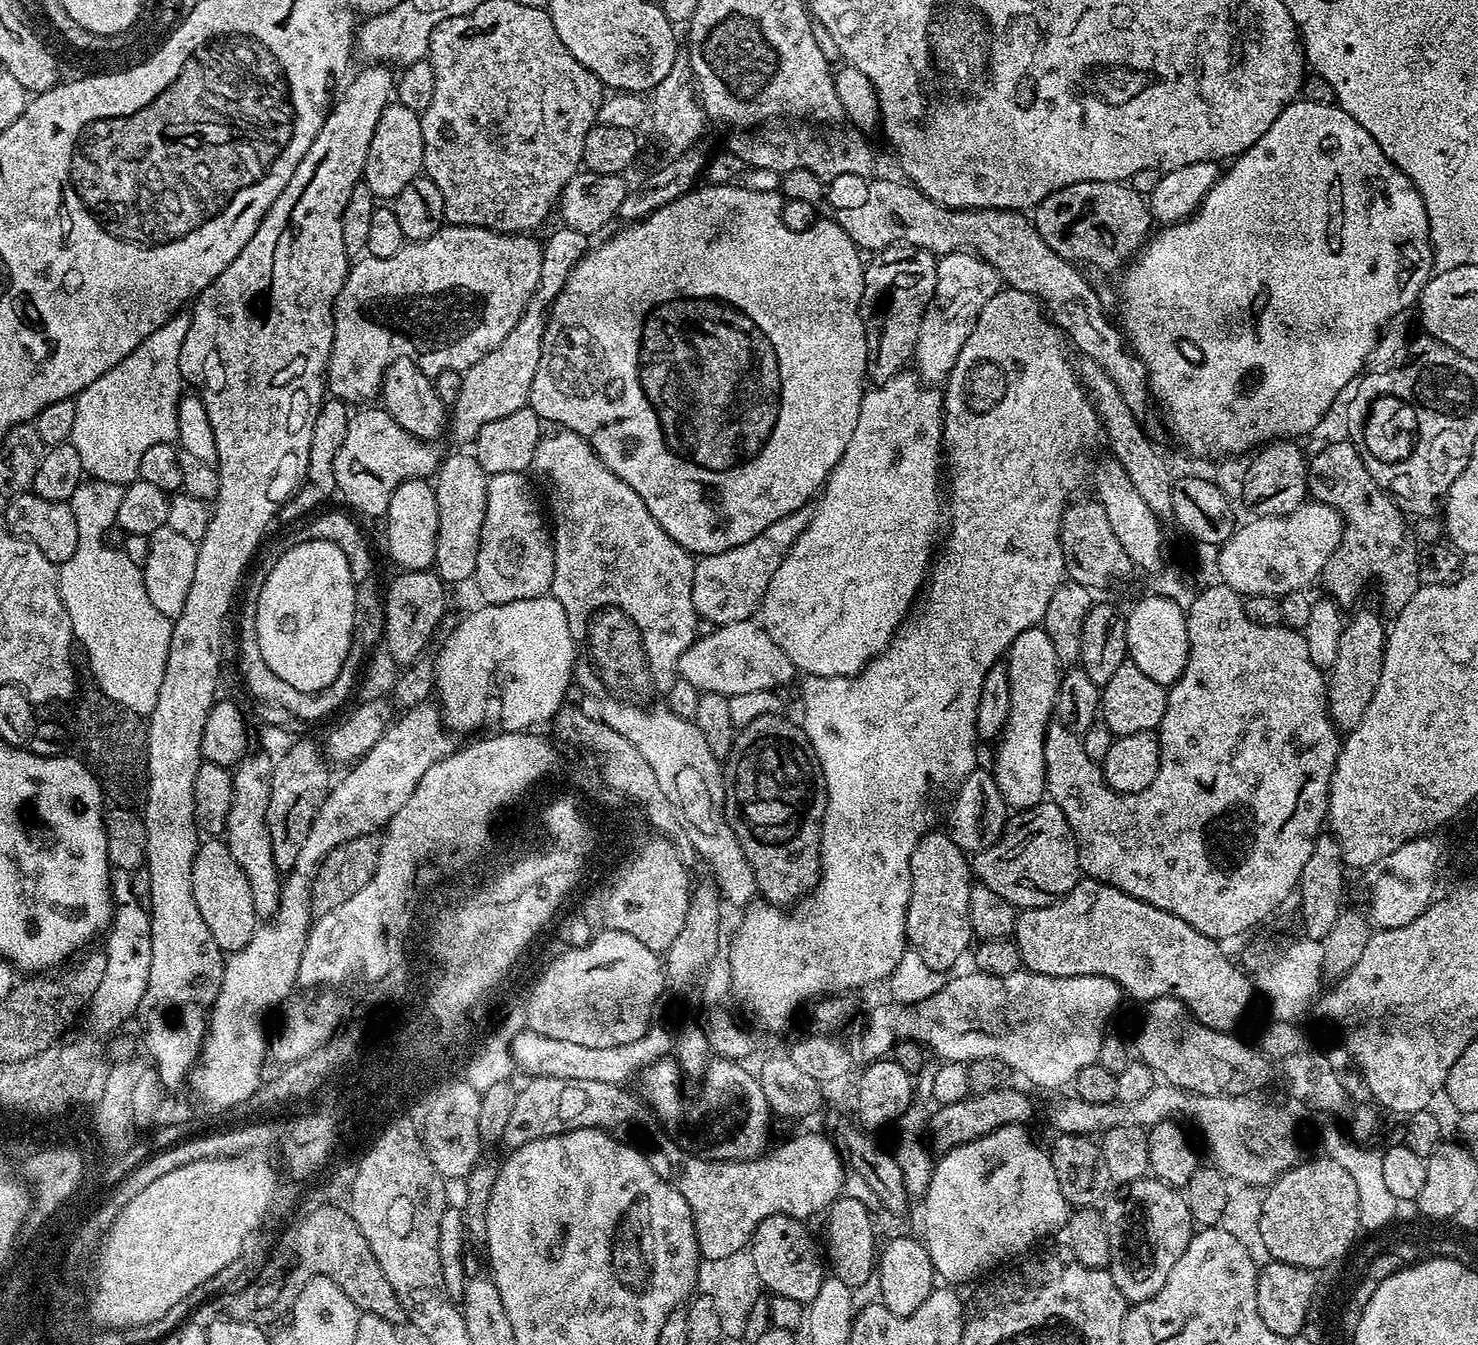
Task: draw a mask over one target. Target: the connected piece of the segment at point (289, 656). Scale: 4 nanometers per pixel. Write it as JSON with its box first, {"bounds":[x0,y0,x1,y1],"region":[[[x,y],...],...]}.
{"bounds":[255,542,357,693],"region":[[[302,542],[277,556],[260,592],[255,593],[260,653],[288,685],[317,693],[338,678],[348,657],[357,581],[350,574],[346,554],[334,542]]]}

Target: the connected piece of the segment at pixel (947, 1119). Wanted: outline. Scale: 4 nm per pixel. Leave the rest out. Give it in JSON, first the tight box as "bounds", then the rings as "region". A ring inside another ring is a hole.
{"bounds":[928,1086,1034,1156],"region":[[[1005,1086],[984,1095],[971,1095],[962,1102],[939,1105],[929,1115],[928,1144],[938,1156],[956,1145],[968,1143],[1008,1124],[1029,1123],[1034,1110],[1031,1100],[1020,1090]]]}

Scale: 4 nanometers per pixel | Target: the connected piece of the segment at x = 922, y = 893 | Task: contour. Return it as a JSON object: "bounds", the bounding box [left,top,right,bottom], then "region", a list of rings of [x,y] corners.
{"bounds":[906,830,974,973],"region":[[[933,830],[927,832],[918,842],[918,846],[914,846],[914,854],[910,854],[910,902],[908,903],[908,913],[906,914],[906,940],[909,945],[918,953],[922,954],[922,958],[926,958],[926,962],[931,968],[936,968],[939,972],[947,973],[948,968],[952,968],[964,956],[964,951],[971,949],[974,944],[974,933],[972,931],[972,923],[970,922],[970,890],[974,883],[973,871],[970,867],[969,857],[962,851],[956,843],[948,836],[947,831]]]}

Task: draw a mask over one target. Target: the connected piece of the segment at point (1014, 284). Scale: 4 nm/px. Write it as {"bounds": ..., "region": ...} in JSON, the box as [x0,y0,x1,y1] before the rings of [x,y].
{"bounds":[835,178,1166,442],"region":[[[884,178],[882,194],[870,194],[867,191],[863,193],[866,206],[859,205],[835,213],[836,223],[842,226],[842,230],[846,230],[846,234],[856,243],[857,248],[865,253],[875,254],[896,243],[909,244],[924,248],[927,252],[933,252],[938,258],[955,252],[975,252],[985,262],[996,268],[1001,281],[1007,287],[1035,296],[1050,313],[1052,323],[1070,341],[1071,347],[1073,349],[1076,347],[1081,357],[1093,359],[1102,366],[1102,370],[1113,379],[1122,398],[1125,399],[1136,419],[1142,422],[1145,432],[1152,440],[1160,442],[1160,439],[1166,436],[1162,429],[1161,417],[1157,413],[1156,417],[1154,413],[1148,412],[1148,400],[1150,404],[1148,368],[1142,362],[1142,358],[1138,358],[1132,351],[1123,331],[1115,323],[1112,325],[1108,321],[1108,316],[1104,313],[1104,304],[1100,301],[1099,294],[1092,289],[1091,282],[1080,273],[1083,271],[1072,261],[1063,260],[1061,256],[1054,254],[1054,250],[1050,250],[1050,246],[1042,242],[1035,223],[1029,217],[1027,220],[1024,217],[1027,215],[1023,211],[1010,208],[944,208],[926,194],[919,192],[915,184],[900,180]]]}

